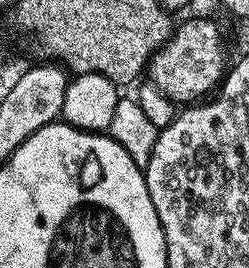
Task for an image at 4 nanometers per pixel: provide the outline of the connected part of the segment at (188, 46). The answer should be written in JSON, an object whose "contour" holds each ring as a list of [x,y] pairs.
{"contour":[[[190,18],[184,21],[179,27],[173,29],[171,37],[165,46],[153,56],[147,65],[147,77],[156,84],[159,92],[174,102],[179,104],[191,104],[209,95],[225,77],[228,62],[224,58],[222,48],[224,40],[219,26],[208,18]]]}

